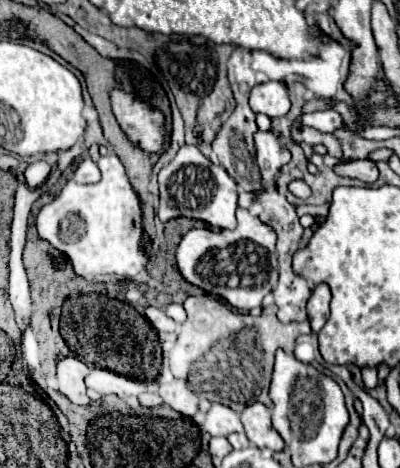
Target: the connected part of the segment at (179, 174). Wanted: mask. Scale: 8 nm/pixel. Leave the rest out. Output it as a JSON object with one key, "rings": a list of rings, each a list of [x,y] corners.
{"rings":[[[182,146],[174,160],[158,172],[160,184],[160,208],[158,216],[162,222],[172,218],[194,218],[214,228],[236,228],[236,182],[220,164],[212,164],[196,146]]]}

